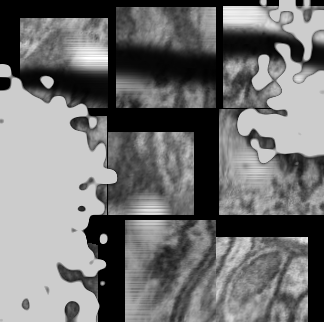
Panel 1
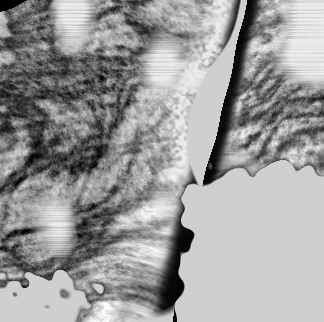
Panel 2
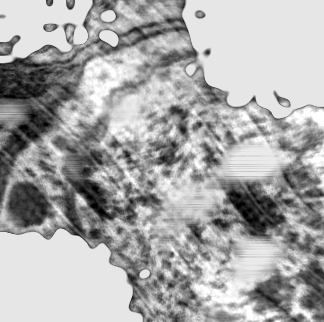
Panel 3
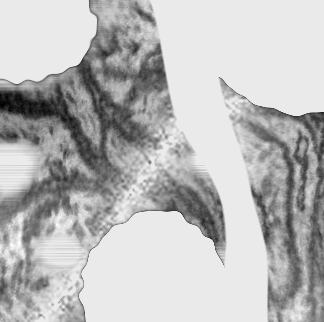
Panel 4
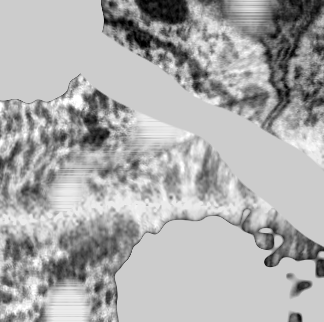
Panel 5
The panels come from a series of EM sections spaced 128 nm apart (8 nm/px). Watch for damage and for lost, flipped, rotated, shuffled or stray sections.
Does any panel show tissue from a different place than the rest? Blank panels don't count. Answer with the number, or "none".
2

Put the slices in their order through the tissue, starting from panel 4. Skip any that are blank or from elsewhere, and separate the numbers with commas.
4, 1, 3, 5

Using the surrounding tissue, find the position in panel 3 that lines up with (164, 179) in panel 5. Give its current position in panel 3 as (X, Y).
(158, 119)

